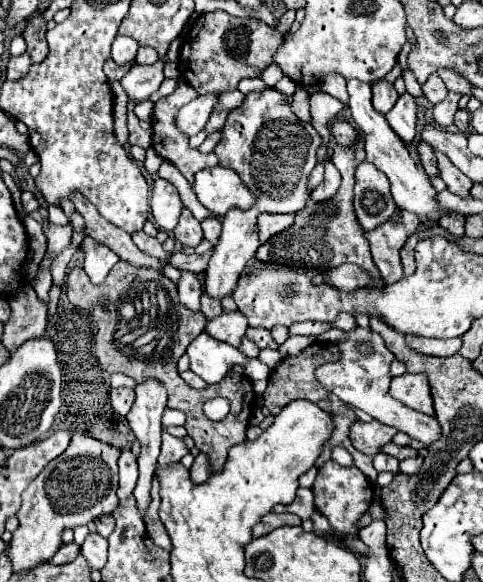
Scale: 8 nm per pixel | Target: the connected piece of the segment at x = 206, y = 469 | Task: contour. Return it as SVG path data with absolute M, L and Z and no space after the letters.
M198 454L196 460L194 460L194 464L192 464L192 468L190 468L192 480L194 480L196 484L200 484L200 482L204 482L210 474L212 474L212 468L210 468L210 462L208 462L206 454Z

